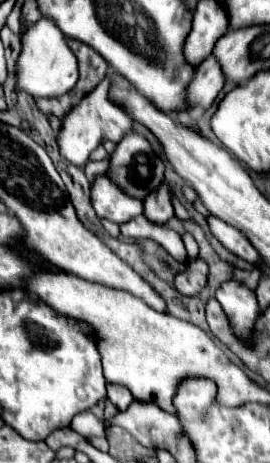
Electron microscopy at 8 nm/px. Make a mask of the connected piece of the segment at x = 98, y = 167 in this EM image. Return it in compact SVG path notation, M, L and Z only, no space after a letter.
M107 157L103 161L89 161L84 168L87 179L90 183L93 183L96 176L99 174L104 174L109 168L109 159Z

